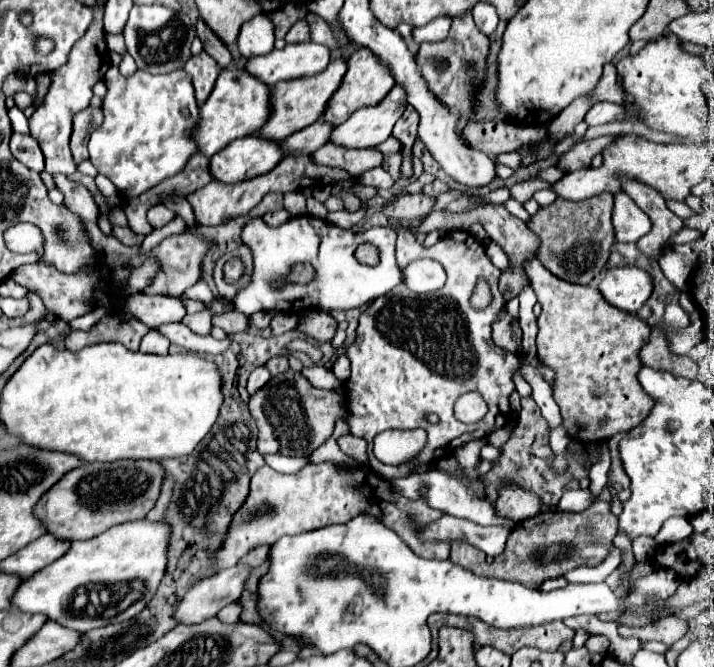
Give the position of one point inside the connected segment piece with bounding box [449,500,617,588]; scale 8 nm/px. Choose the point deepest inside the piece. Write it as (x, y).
(546, 546)

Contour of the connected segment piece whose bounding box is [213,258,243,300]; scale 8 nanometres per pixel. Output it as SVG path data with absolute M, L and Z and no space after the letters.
M221 258L221 260L217 260L217 266L215 266L215 272L213 272L213 278L215 278L215 284L217 284L217 288L219 288L219 292L221 292L221 296L223 298L227 298L227 300L231 300L233 298L233 294L241 288L239 284L243 282L243 278L239 278L237 282L233 282L233 284L229 284L225 278L223 278L223 266L225 266L225 262L227 262L229 258Z

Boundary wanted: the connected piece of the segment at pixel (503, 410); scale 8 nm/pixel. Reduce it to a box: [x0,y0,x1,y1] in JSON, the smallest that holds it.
[345,230,521,480]

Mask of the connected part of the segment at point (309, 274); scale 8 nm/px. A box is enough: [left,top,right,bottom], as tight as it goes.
[289,264,313,282]

